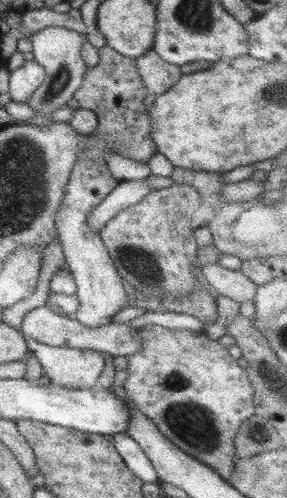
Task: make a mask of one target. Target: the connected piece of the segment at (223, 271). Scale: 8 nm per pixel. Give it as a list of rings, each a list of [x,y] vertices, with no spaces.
[[[205,263],[201,266],[200,272],[209,283],[209,288],[235,302],[252,300],[255,296],[256,284],[239,270],[229,270],[217,263]]]

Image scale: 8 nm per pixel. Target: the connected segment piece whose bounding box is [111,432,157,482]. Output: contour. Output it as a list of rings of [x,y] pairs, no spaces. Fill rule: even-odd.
[[[127,433],[113,434],[113,446],[117,455],[125,462],[133,475],[143,482],[155,482],[157,475],[147,456],[141,451],[139,445]]]

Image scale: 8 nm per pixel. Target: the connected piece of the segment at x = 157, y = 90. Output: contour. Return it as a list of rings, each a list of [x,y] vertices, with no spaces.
[[[153,48],[135,58],[135,67],[147,92],[155,96],[171,88],[182,75],[177,65],[161,60]]]

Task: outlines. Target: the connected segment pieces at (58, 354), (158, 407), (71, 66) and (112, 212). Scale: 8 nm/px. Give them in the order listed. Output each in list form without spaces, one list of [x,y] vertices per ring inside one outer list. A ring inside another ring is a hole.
[[[23,335],[23,337],[25,337],[26,347],[39,361],[43,375],[49,378],[49,384],[53,383],[53,385],[76,389],[85,389],[98,385],[97,380],[99,374],[101,374],[101,370],[105,367],[105,358],[101,353],[95,353],[95,351],[90,351],[90,349],[80,350],[75,348],[47,346],[46,344],[29,338],[29,336]]]
[[[147,324],[139,331],[141,348],[127,355],[127,378],[122,384],[127,398],[143,412],[157,430],[179,450],[213,468],[227,480],[231,476],[234,462],[233,439],[243,420],[255,414],[253,386],[245,369],[239,367],[229,355],[228,347],[211,340],[203,330],[177,330]],[[171,406],[179,412],[171,412]]]
[[[47,26],[28,36],[31,41],[33,60],[37,61],[44,70],[41,84],[31,93],[26,102],[37,116],[49,117],[51,112],[72,98],[73,92],[83,84],[83,74],[86,71],[85,63],[80,55],[83,36],[74,30],[57,26],[51,26],[51,28]]]
[[[145,179],[121,181],[88,215],[90,230],[99,232],[121,210],[139,203],[152,189]]]

